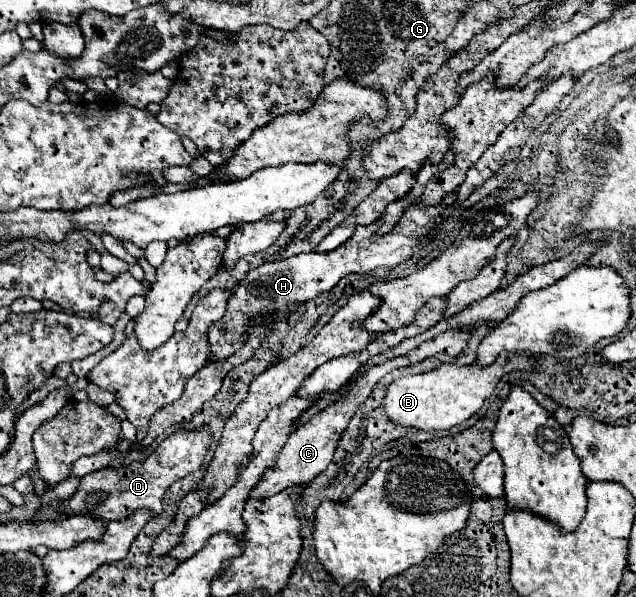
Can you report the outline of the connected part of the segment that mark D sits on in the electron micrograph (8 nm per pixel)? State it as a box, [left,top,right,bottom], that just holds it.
[63,427,211,521]

